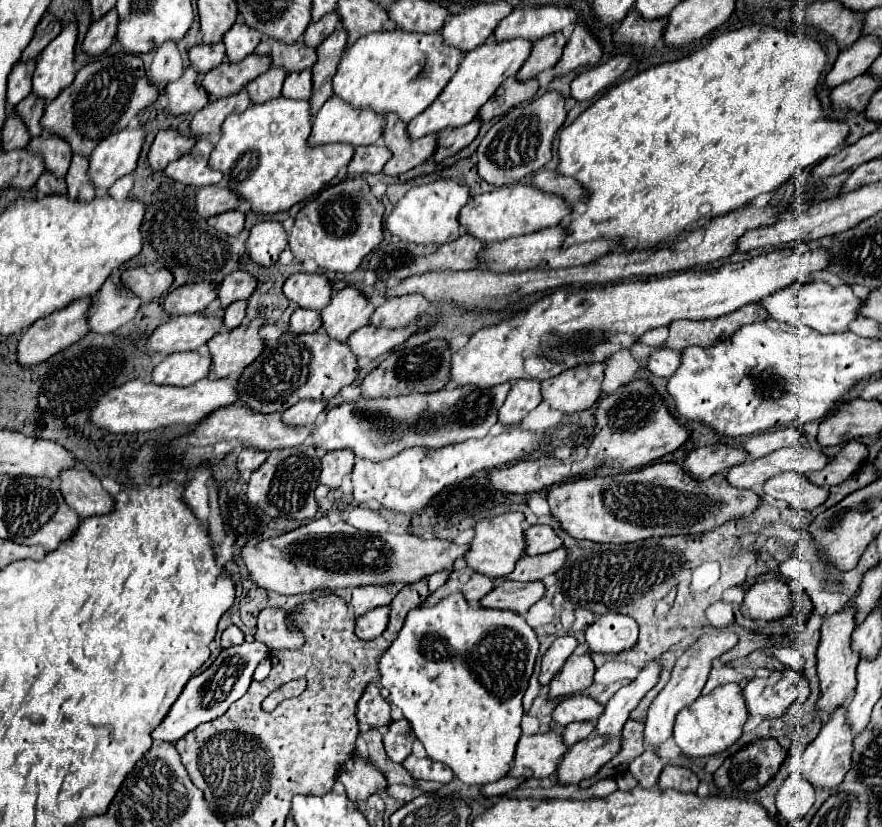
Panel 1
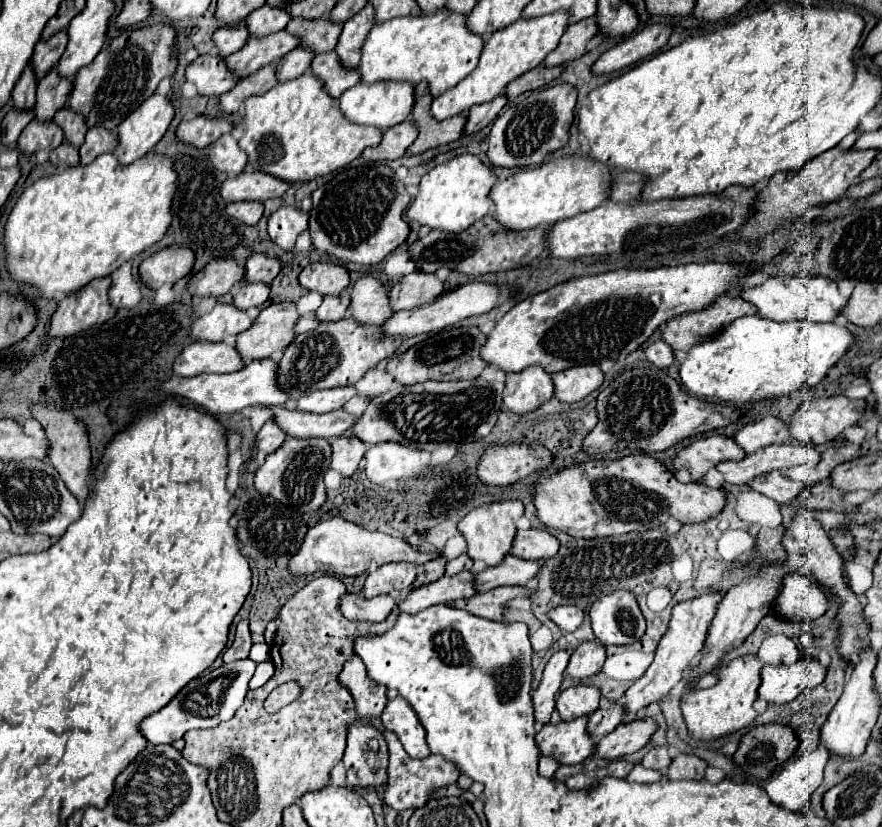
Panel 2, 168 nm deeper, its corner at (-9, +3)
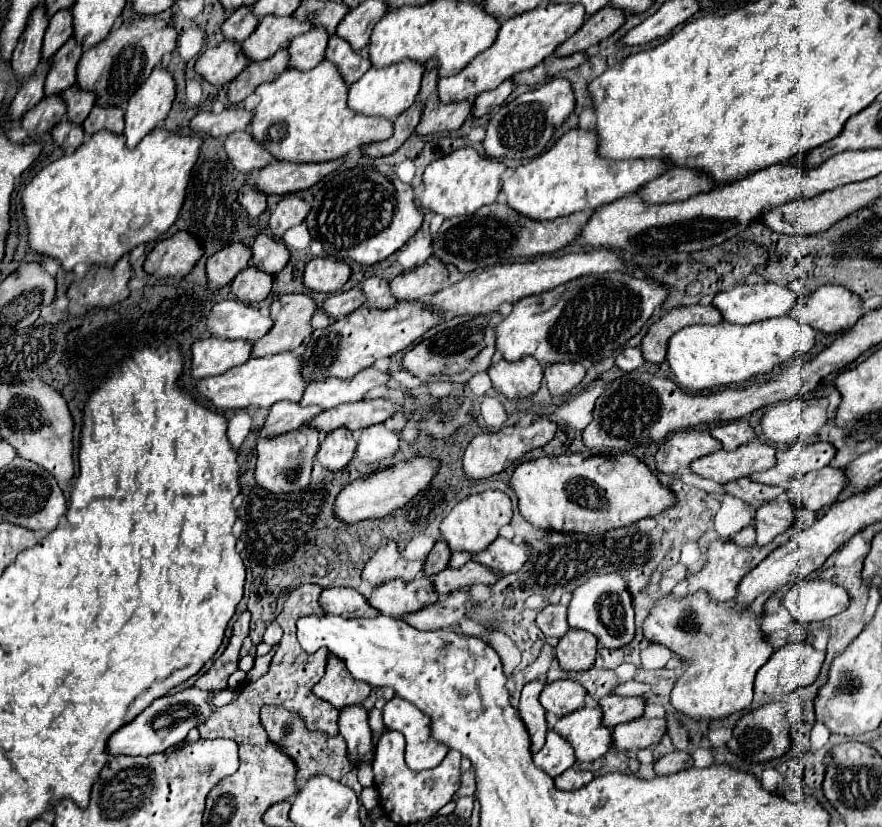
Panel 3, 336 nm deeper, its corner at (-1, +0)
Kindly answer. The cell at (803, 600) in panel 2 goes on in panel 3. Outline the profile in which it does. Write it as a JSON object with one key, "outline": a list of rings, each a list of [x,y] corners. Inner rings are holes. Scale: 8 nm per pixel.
{"outline":[[[802,580],[790,588],[784,606],[800,624],[824,622],[848,606],[848,592],[826,580]]]}

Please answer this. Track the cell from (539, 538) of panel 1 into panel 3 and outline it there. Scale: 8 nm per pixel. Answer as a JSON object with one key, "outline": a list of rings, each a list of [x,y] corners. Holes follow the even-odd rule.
{"outline":[[[496,538],[494,544],[490,544],[484,552],[474,554],[474,562],[494,570],[496,574],[512,574],[526,562],[526,556],[530,552],[528,544],[514,544],[506,538]]]}

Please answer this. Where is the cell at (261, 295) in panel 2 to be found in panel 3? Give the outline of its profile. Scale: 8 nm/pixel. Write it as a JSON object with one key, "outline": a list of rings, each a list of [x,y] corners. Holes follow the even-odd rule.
{"outline":[[[250,264],[246,270],[242,270],[234,280],[232,280],[232,294],[238,300],[248,300],[248,302],[260,302],[270,294],[272,286],[272,274],[262,272],[254,264]]]}

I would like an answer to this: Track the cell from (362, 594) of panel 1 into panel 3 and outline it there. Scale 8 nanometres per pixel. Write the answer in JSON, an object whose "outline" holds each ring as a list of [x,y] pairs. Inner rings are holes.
{"outline":[[[388,542],[380,546],[372,558],[366,562],[362,570],[362,580],[368,580],[370,584],[382,584],[382,580],[402,578],[410,580],[416,578],[424,568],[424,560],[404,560],[400,556],[398,544]]]}

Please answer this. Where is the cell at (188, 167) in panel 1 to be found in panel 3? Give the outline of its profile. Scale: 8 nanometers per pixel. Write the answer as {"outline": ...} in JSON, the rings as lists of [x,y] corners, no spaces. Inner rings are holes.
{"outline":[[[246,130],[234,132],[226,138],[226,154],[232,160],[234,168],[246,174],[254,174],[260,168],[268,166],[276,158]]]}

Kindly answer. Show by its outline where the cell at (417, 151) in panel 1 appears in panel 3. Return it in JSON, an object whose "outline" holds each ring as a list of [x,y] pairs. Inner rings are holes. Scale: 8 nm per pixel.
{"outline":[[[436,60],[426,62],[426,72],[422,78],[422,88],[418,94],[418,102],[424,106],[422,120],[418,124],[418,134],[434,134],[434,132],[452,132],[458,130],[464,120],[472,112],[472,102],[452,102],[444,104],[438,98],[438,64]]]}

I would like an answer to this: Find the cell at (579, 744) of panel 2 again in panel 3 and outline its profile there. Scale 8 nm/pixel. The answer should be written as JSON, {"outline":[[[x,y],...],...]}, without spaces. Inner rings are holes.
{"outline":[[[600,706],[562,716],[554,730],[572,744],[578,762],[598,760],[612,748],[612,730],[602,724]]]}

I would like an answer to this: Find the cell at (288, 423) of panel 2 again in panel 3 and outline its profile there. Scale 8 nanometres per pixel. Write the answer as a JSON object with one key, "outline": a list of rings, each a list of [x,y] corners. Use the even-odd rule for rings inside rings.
{"outline":[[[386,398],[360,400],[354,404],[344,404],[338,408],[324,410],[308,426],[314,426],[324,432],[332,432],[334,428],[344,426],[344,428],[356,432],[356,430],[368,428],[370,424],[390,420],[398,410],[400,410],[400,406],[392,400],[386,400]]]}

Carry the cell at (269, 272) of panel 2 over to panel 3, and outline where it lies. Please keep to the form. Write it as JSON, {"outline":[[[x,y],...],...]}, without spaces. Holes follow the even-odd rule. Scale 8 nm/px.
{"outline":[[[258,234],[252,244],[252,260],[258,268],[270,274],[278,274],[290,260],[290,252],[282,240],[266,234]]]}

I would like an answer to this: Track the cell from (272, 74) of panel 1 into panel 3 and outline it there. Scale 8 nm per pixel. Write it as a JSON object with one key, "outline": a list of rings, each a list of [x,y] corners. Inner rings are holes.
{"outline":[[[322,26],[312,28],[306,34],[300,34],[290,44],[290,66],[298,70],[310,70],[324,60],[328,46],[328,32]]]}

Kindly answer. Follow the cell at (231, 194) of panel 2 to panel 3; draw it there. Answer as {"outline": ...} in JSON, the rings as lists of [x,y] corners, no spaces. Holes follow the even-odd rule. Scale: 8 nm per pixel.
{"outline":[[[346,158],[316,162],[316,164],[300,164],[300,162],[272,162],[260,170],[256,176],[256,188],[264,194],[294,194],[302,192],[324,176],[334,172]]]}

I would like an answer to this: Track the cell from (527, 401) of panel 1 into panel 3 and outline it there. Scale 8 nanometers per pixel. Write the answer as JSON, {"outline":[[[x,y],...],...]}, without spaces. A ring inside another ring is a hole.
{"outline":[[[526,356],[516,362],[498,360],[488,368],[494,388],[506,398],[528,398],[532,396],[542,382],[542,366],[532,356]]]}

